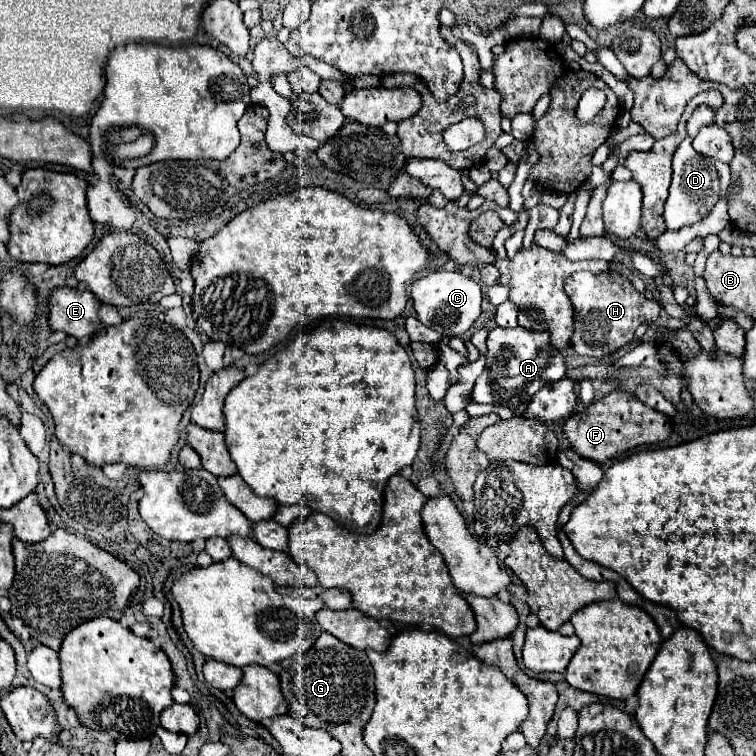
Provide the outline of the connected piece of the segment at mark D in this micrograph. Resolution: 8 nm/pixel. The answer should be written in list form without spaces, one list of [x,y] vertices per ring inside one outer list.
[[[686,138],[680,146],[678,152],[672,158],[672,184],[670,184],[670,196],[664,204],[664,220],[668,230],[678,230],[682,226],[690,226],[698,220],[702,220],[710,208],[722,198],[722,192],[726,194],[732,178],[730,178],[730,166],[718,160],[708,160],[706,156],[700,156],[692,146],[692,138]]]

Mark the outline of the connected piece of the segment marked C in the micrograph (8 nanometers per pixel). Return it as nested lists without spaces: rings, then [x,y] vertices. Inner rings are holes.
[[[436,270],[424,278],[418,278],[412,284],[412,300],[414,300],[414,310],[418,314],[418,320],[444,334],[444,336],[462,336],[480,316],[480,304],[482,304],[482,288],[476,280],[464,276],[462,272],[446,272],[446,270]]]

